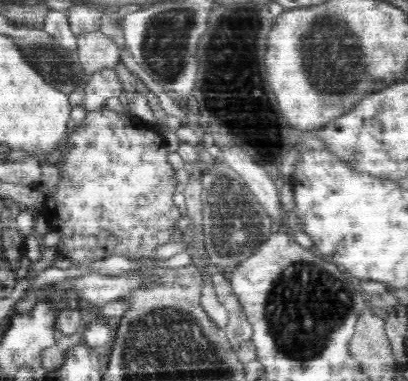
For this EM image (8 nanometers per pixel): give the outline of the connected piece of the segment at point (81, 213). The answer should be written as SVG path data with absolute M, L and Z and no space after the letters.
M107 107L88 111L69 135L66 150L62 153L67 161L58 168L60 182L56 190L45 197L42 215L50 228L62 232L58 246L62 249L61 254L71 259L72 265L87 266L115 255L141 261L156 259L156 247L174 241L176 223L182 215L172 199L179 181L168 162L170 152L164 135L152 123L138 119L128 111L118 113Z

